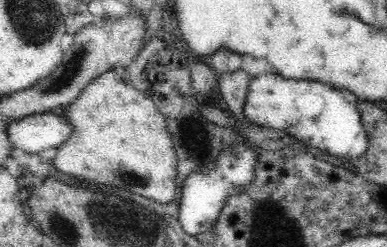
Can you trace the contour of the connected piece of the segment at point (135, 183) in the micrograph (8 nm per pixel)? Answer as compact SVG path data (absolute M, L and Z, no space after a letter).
M109 70L89 82L71 104L58 112L73 123L73 128L71 128L71 136L57 148L56 156L53 158L53 167L57 169L55 179L68 184L71 179L65 180L65 178L71 176L81 180L91 180L95 184L111 184L111 186L125 188L129 192L137 192L141 196L153 198L161 204L167 204L175 198L177 157L165 117L161 116L151 98L141 94L123 79L117 80L115 72Z

